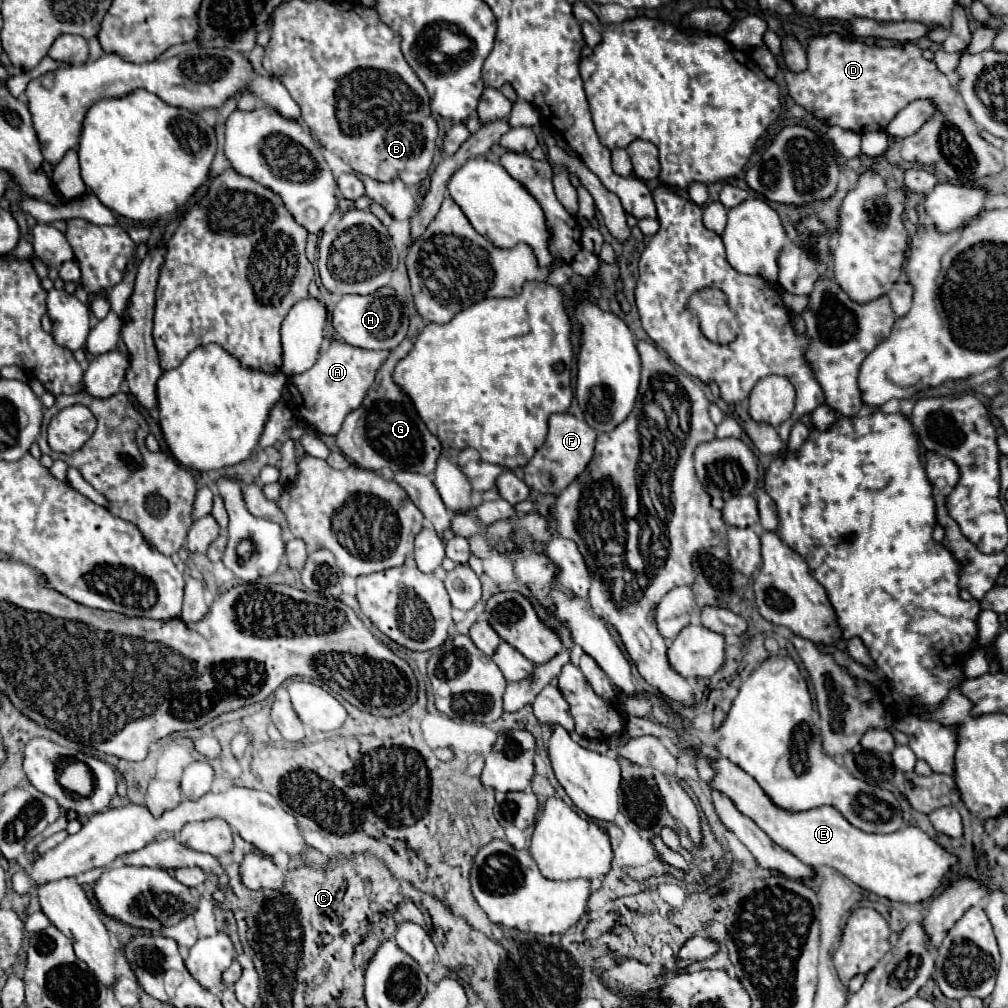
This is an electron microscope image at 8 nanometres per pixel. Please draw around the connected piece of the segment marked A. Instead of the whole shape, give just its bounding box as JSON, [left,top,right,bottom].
[289,340,391,436]

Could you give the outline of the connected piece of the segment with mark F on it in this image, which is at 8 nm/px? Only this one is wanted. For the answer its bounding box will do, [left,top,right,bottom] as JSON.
[525,414,595,494]

